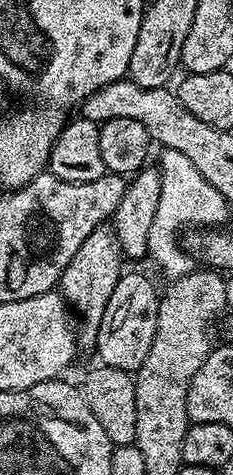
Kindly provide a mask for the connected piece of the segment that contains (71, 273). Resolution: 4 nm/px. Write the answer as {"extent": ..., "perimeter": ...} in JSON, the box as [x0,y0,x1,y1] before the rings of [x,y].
{"extent":[58,226,122,349],"perimeter":[[[101,226],[92,231],[82,246],[78,246],[74,258],[70,258],[70,266],[62,270],[58,285],[60,295],[73,309],[84,308],[84,321],[78,324],[78,344],[81,349],[95,349],[102,310],[106,302],[110,302],[110,294],[114,294],[114,286],[118,286],[118,278],[122,274],[120,260],[122,261],[122,253],[115,232],[111,227]]]}

